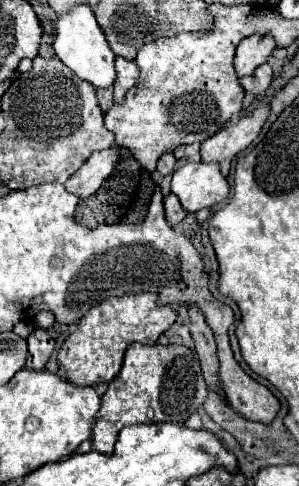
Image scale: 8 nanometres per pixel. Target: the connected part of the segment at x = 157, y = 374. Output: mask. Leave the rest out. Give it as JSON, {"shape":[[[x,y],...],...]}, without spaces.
{"shape":[[[131,344],[125,352],[121,372],[109,382],[107,392],[101,398],[101,408],[95,416],[93,426],[93,450],[101,454],[111,454],[117,434],[131,424],[155,424],[173,422],[185,424],[191,414],[199,410],[205,402],[209,390],[203,380],[199,360],[187,346],[143,346]]]}

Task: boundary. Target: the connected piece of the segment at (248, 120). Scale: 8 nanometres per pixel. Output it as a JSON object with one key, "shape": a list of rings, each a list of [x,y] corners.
{"shape":[[[261,104],[259,108],[255,108],[253,114],[241,116],[237,124],[231,124],[213,134],[209,140],[201,144],[203,162],[217,162],[221,166],[223,176],[227,176],[231,160],[259,136],[267,116],[269,116],[269,106]]]}

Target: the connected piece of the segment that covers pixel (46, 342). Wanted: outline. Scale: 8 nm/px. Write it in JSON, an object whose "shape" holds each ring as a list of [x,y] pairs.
{"shape":[[[35,328],[33,334],[27,338],[29,344],[29,352],[27,352],[27,368],[29,370],[43,370],[51,352],[53,352],[53,338],[45,332]]]}

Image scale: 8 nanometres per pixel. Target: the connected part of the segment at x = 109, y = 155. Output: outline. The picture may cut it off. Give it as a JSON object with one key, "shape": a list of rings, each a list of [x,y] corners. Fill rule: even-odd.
{"shape":[[[115,148],[93,152],[91,158],[65,182],[67,192],[79,196],[81,200],[93,196],[99,190],[101,182],[113,172],[117,158],[119,154]]]}

